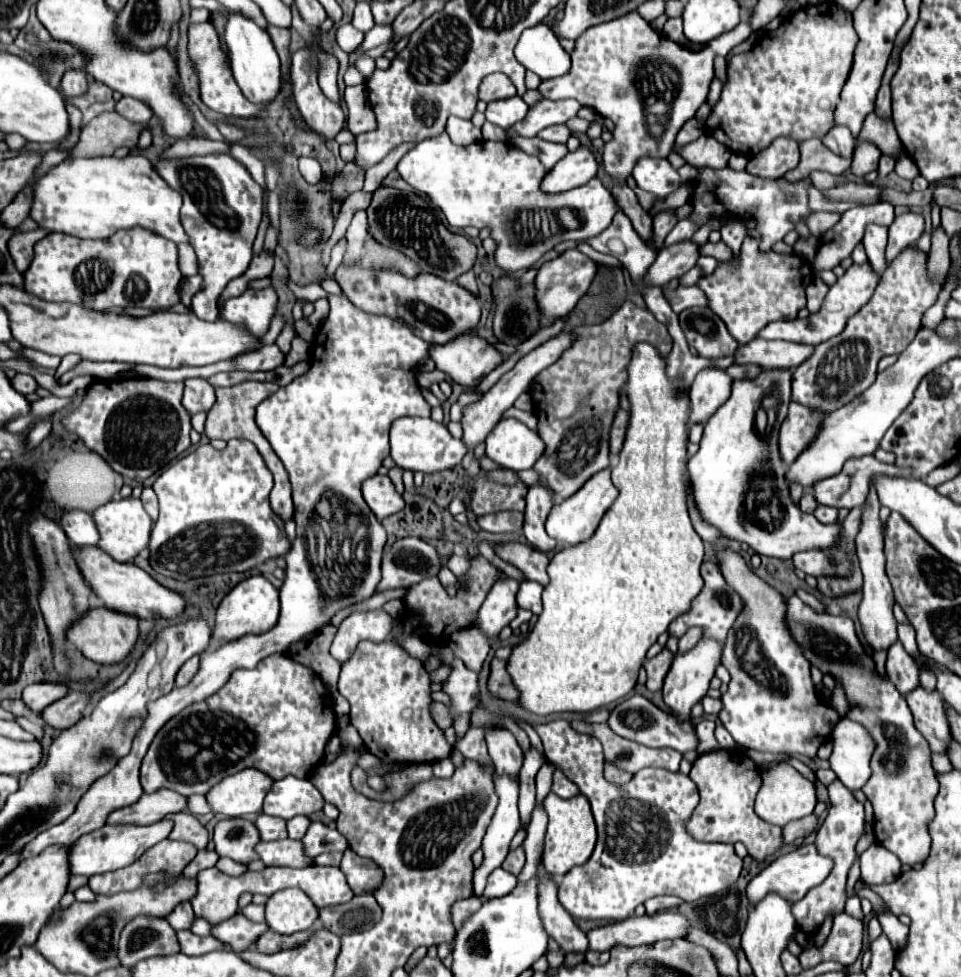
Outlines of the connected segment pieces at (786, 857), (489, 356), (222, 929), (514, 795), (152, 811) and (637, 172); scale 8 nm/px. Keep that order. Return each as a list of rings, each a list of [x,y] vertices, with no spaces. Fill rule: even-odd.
[[[805,844],[805,846],[795,848],[793,852],[781,854],[779,858],[775,858],[767,868],[763,868],[763,870],[747,884],[747,890],[745,890],[745,892],[747,892],[749,906],[759,904],[769,892],[779,894],[779,896],[785,898],[787,902],[797,902],[797,900],[801,900],[813,886],[819,886],[819,884],[827,878],[827,874],[831,872],[831,866],[833,866],[833,862],[831,862],[829,858],[819,856],[813,844]]]
[[[461,334],[447,344],[431,344],[429,356],[437,370],[445,372],[453,382],[467,388],[475,386],[491,370],[495,370],[507,356],[497,352],[489,342],[479,336]]]
[[[241,912],[235,914],[233,918],[213,926],[213,936],[219,938],[221,942],[231,944],[231,948],[235,952],[243,952],[255,946],[255,940],[265,934],[269,930],[269,926],[265,922],[251,922],[247,920]]]
[[[495,774],[495,786],[499,794],[499,806],[491,820],[491,826],[483,838],[483,852],[485,860],[483,866],[475,870],[475,894],[483,894],[487,876],[501,866],[503,858],[509,852],[509,844],[515,836],[515,832],[521,826],[519,810],[517,810],[517,798],[519,798],[519,782],[509,776]]]
[[[157,790],[143,794],[135,804],[115,810],[109,814],[107,824],[153,824],[169,814],[183,812],[187,808],[187,798],[171,790]]]
[[[641,158],[633,170],[633,178],[641,190],[651,192],[657,200],[665,200],[681,184],[677,170],[661,158]]]

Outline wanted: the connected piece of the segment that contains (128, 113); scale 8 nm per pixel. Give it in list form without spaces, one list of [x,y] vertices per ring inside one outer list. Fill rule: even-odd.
[[[123,96],[123,98],[117,102],[115,110],[117,110],[121,116],[129,118],[131,122],[149,122],[151,116],[153,116],[153,110],[151,110],[145,102],[135,100],[135,98],[131,98],[131,96]]]

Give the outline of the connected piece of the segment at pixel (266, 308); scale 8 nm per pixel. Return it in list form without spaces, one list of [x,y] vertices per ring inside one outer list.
[[[273,286],[263,290],[245,290],[237,298],[229,298],[223,308],[223,318],[231,324],[245,326],[251,336],[259,338],[269,330],[277,310],[277,292]]]

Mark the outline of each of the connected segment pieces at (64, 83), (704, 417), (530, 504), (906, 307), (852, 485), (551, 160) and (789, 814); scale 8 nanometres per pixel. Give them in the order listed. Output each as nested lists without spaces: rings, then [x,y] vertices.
[[[69,70],[69,74],[65,74],[61,80],[61,92],[65,98],[81,96],[87,92],[87,88],[89,88],[89,84],[81,70]]]
[[[701,370],[691,386],[689,400],[691,400],[691,422],[693,424],[705,424],[717,408],[729,398],[731,390],[731,378],[725,374],[725,370]]]
[[[545,486],[529,488],[523,534],[525,534],[527,542],[541,552],[549,552],[557,546],[555,540],[545,532],[545,520],[547,520],[547,514],[549,514],[551,506],[553,506],[551,494]]]
[[[919,248],[903,250],[883,272],[883,278],[881,278],[873,298],[857,314],[851,316],[845,330],[839,336],[829,338],[827,342],[815,346],[813,354],[803,364],[799,364],[795,368],[795,372],[793,372],[793,400],[807,408],[821,410],[821,412],[829,414],[829,412],[845,406],[859,394],[863,394],[863,390],[867,390],[875,382],[877,362],[887,354],[901,354],[909,346],[909,342],[913,342],[915,334],[921,328],[921,318],[923,318],[925,310],[937,302],[937,296],[943,288],[945,288],[945,282],[931,280],[929,272],[927,272],[927,254],[923,250],[919,250]]]
[[[873,456],[863,458],[851,458],[845,462],[843,470],[827,480],[821,480],[815,484],[813,494],[817,502],[833,508],[857,508],[863,506],[869,494],[869,482],[875,474],[887,474],[887,476],[911,476],[911,472],[901,472],[893,464],[885,464],[875,460]]]
[[[511,128],[507,130],[507,142],[519,146],[523,152],[537,156],[547,170],[551,170],[569,150],[565,144],[553,144],[553,142],[545,142],[541,138],[523,138],[519,134],[515,134]]]
[[[775,764],[771,768],[761,768],[761,788],[755,800],[755,812],[759,818],[763,818],[769,824],[785,826],[791,820],[799,820],[803,816],[809,816],[817,804],[817,792],[815,784],[807,780],[801,772],[797,772],[791,764]]]

